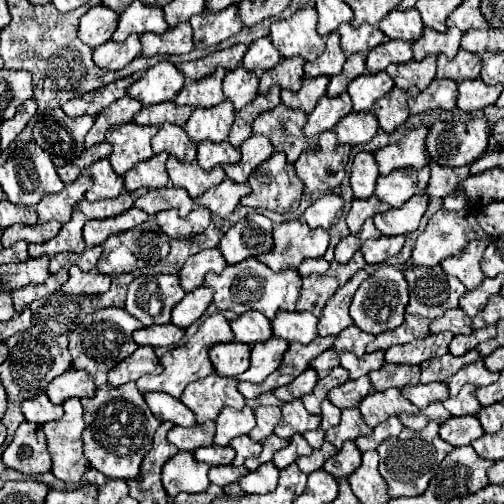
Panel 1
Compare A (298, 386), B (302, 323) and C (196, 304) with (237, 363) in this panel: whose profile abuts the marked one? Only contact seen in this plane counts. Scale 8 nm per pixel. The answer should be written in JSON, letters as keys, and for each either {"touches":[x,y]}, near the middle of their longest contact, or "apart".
{"A":"apart","B":"apart","C":"apart"}

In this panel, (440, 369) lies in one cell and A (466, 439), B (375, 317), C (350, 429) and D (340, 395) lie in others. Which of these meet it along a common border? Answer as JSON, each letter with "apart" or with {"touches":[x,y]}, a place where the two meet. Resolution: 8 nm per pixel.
{"A":"apart","B":"apart","C":"apart","D":"apart"}

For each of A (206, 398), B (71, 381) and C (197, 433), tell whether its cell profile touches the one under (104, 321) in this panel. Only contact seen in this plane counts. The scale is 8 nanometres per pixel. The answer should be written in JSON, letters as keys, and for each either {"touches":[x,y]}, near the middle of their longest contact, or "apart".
{"A":"apart","B":{"touches":[88,374]},"C":"apart"}

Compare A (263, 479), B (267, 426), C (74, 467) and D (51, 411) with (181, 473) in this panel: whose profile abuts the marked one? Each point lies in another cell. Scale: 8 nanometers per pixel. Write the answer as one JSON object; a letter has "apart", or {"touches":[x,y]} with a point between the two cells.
{"A":"apart","B":"apart","C":"apart","D":"apart"}

